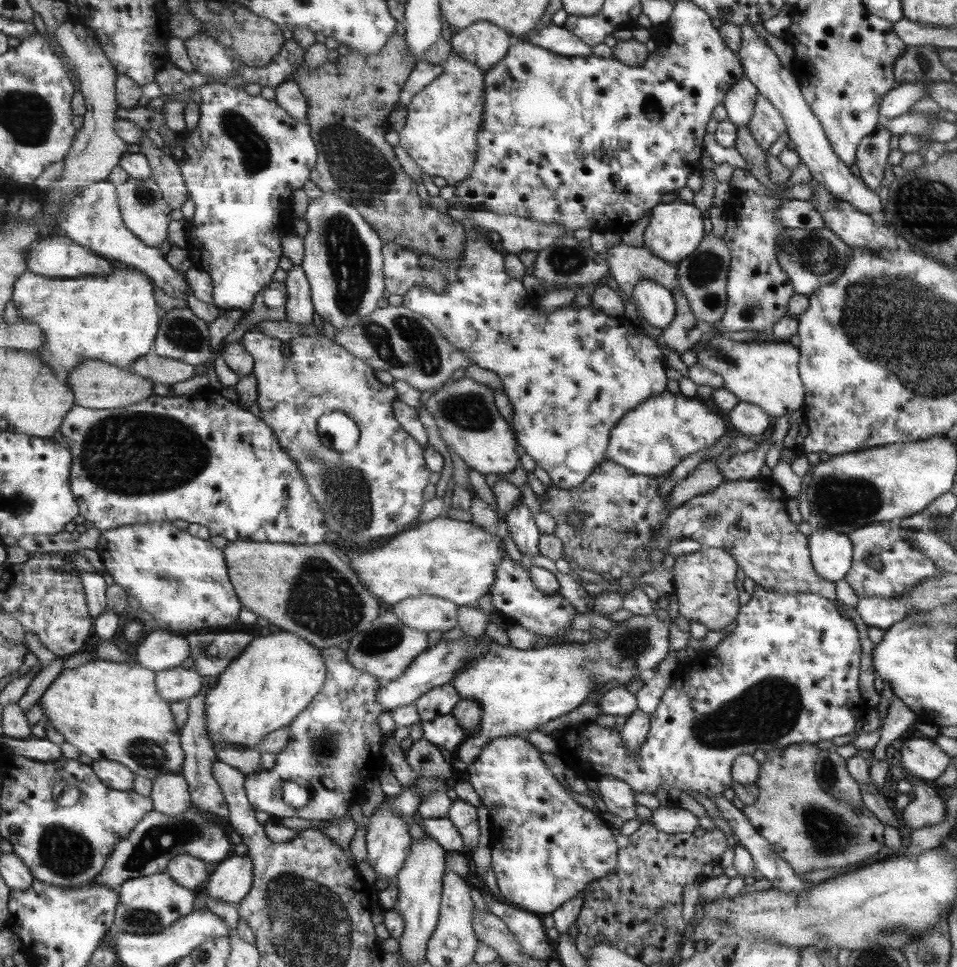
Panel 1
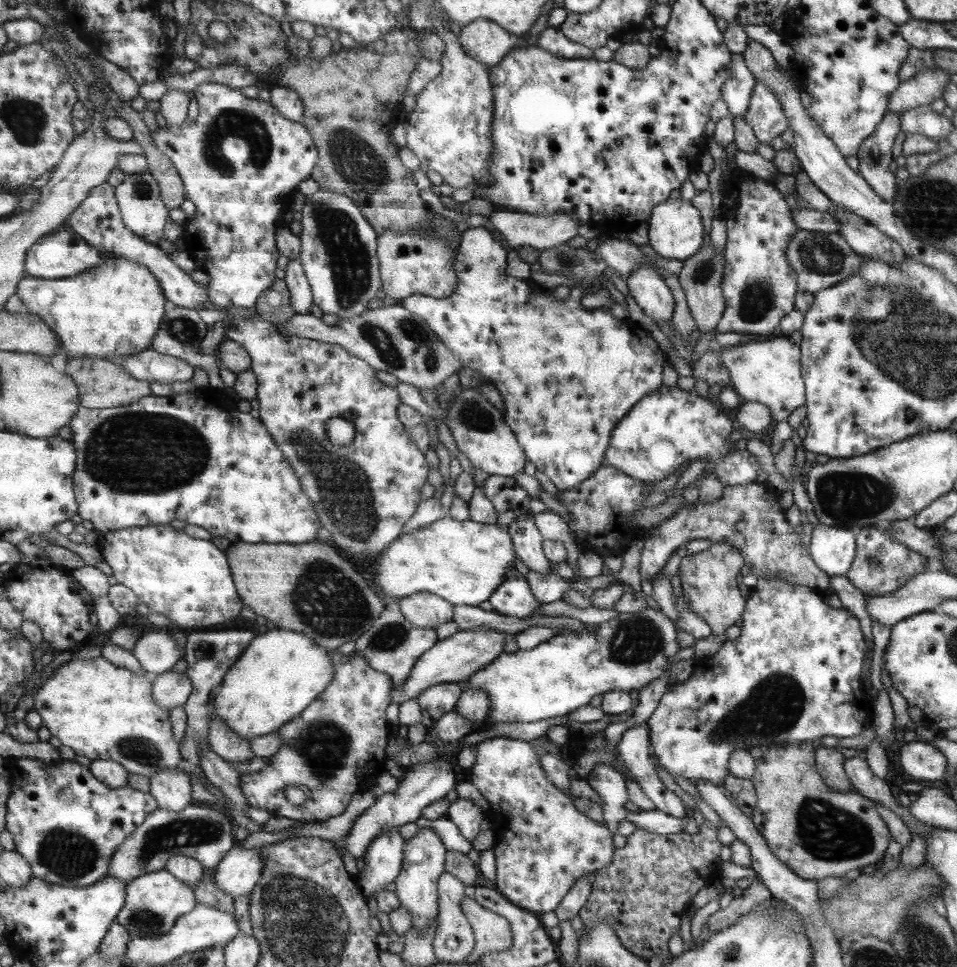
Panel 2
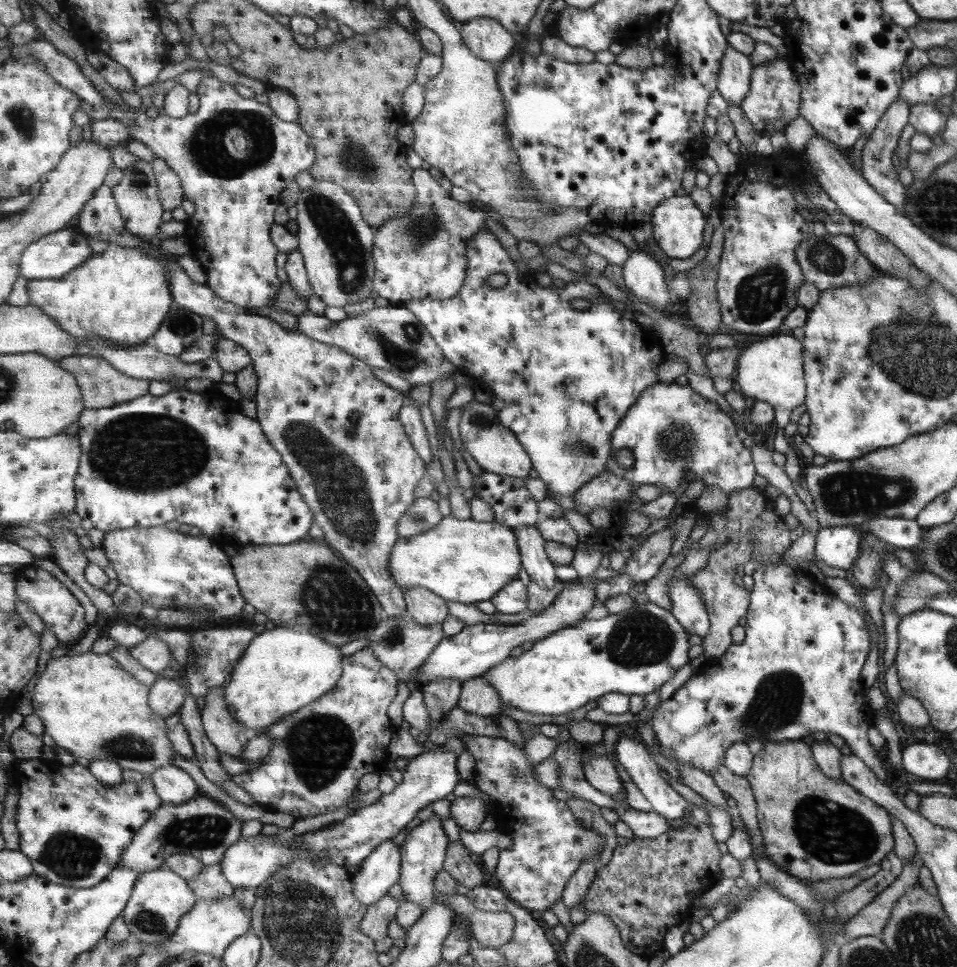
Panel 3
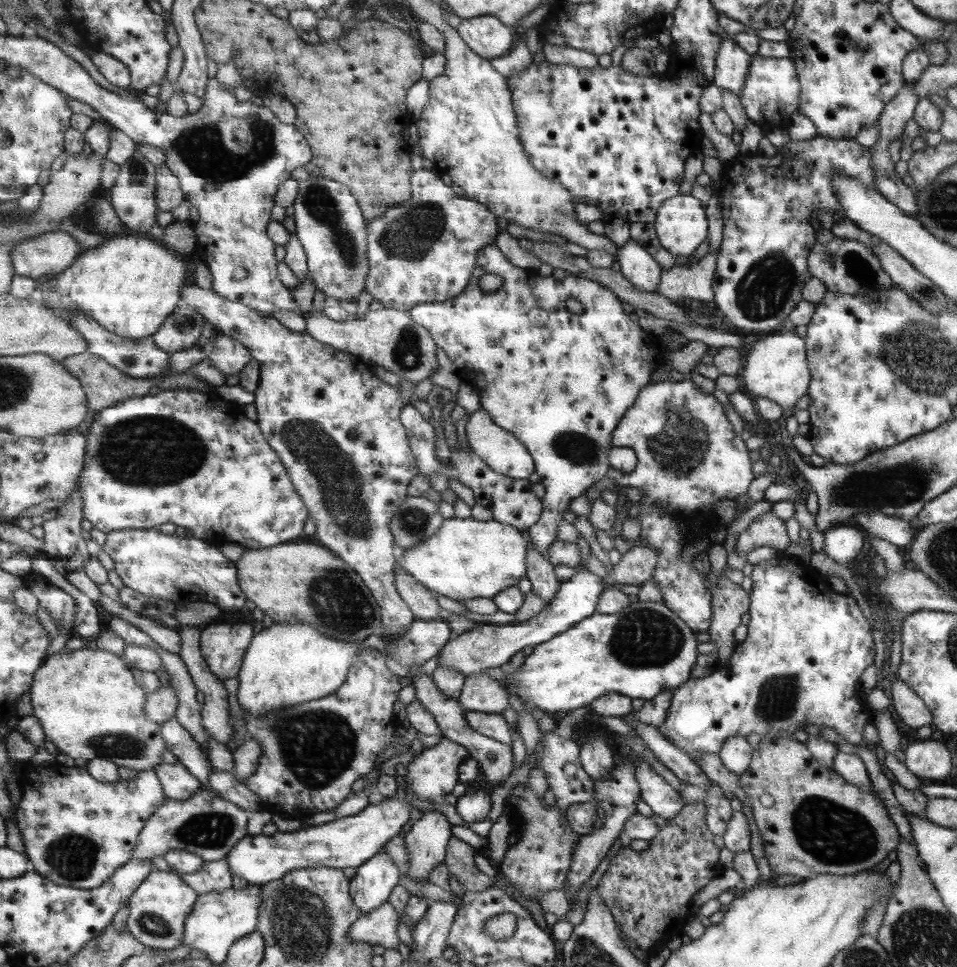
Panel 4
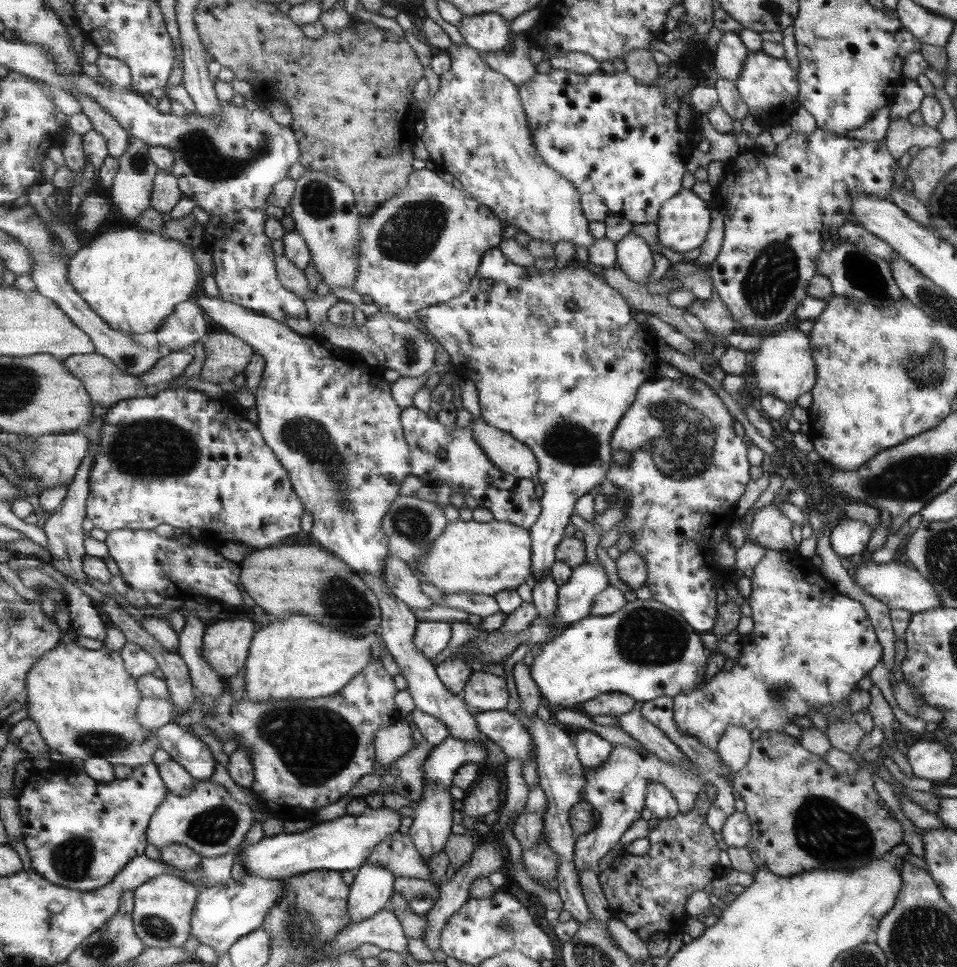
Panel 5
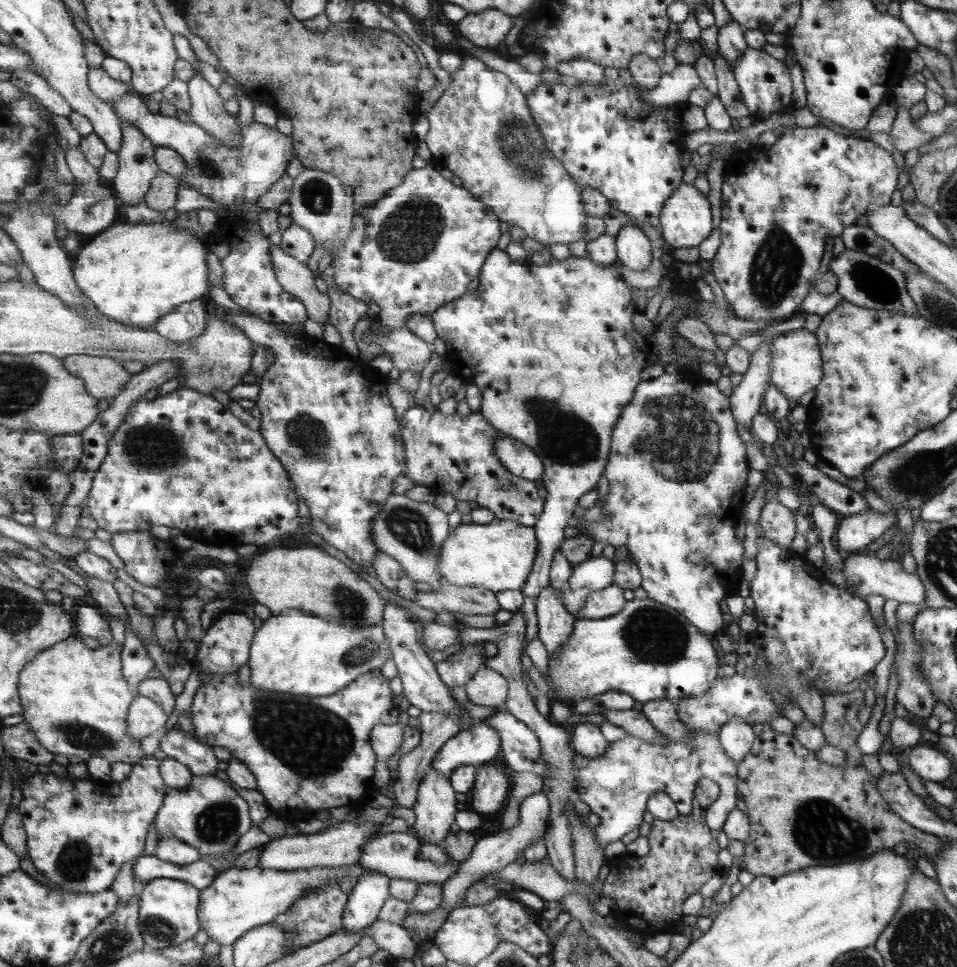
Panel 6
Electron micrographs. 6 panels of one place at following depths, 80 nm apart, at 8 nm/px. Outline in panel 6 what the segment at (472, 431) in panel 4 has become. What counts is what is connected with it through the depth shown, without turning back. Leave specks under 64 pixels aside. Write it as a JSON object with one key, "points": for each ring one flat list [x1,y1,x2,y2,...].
{"points":[[497,436,494,444,495,457,505,466,507,472,524,480,542,479,543,466,537,454,510,437]]}

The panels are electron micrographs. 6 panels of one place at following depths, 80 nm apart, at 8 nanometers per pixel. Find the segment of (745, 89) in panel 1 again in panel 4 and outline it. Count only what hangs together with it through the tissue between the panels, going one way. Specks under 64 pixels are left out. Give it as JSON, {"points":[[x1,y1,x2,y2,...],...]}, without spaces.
{"points":[[728,36,722,39,714,66,714,86,735,96,742,92,749,71,751,56]]}

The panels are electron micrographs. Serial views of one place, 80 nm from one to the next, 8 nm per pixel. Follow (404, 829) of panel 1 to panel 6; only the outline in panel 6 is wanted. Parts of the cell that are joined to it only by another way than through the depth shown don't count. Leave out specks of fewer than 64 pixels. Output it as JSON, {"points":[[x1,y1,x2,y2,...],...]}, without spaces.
{"points":[[373,869,356,882,349,895,343,918,345,932,361,932,379,920,381,910,391,897,391,877]]}

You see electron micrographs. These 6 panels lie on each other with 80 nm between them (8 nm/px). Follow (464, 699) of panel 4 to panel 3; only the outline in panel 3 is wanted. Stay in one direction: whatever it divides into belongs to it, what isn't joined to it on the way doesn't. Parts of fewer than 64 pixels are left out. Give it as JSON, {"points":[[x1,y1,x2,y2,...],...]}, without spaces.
{"points":[[475,677,461,683,459,709,481,717,499,716,503,709,497,691,486,680]]}

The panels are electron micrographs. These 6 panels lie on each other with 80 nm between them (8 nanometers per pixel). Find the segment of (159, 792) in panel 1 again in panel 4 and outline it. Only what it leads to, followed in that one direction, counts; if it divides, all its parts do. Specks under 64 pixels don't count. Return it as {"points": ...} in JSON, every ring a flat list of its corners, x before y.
{"points":[[161,763,154,771,163,785,166,798,189,800,203,787,202,782,181,763]]}

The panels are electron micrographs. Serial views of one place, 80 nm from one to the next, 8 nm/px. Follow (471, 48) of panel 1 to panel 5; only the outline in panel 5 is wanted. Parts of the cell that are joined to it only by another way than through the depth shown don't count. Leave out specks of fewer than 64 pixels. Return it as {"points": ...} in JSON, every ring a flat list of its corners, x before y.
{"points":[[497,14,462,17,458,30,463,42,477,52,503,50,509,42,509,28]]}

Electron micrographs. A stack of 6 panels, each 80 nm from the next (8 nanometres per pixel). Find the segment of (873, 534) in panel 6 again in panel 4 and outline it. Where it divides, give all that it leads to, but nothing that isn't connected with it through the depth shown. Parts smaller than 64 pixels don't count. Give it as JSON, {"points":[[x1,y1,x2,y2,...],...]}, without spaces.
{"points":[[855,523,852,526,848,524,843,525,832,525,829,528,826,528,822,533,822,553,831,558,833,562,837,564,850,564,853,561,856,554,859,552,862,545,861,534,863,530]]}

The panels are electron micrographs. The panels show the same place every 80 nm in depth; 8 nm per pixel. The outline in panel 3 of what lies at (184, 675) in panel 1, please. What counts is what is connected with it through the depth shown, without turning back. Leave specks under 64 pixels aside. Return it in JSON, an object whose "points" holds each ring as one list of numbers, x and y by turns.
{"points":[[158,678,150,690,150,706,168,719,181,711,188,694,190,690,179,679]]}

